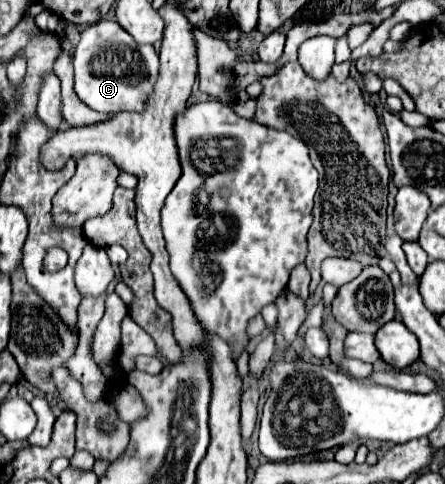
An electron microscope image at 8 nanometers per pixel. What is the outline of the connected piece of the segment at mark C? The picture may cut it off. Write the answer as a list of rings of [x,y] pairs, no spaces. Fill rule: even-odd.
[[[101,19],[81,31],[75,57],[75,93],[95,111],[143,111],[159,73],[159,55],[153,45],[139,45],[117,23]]]

